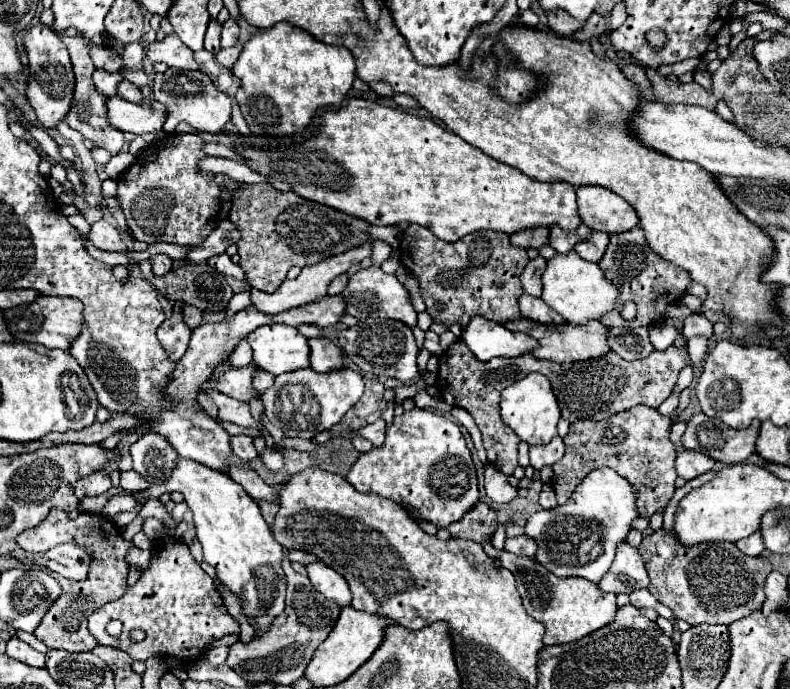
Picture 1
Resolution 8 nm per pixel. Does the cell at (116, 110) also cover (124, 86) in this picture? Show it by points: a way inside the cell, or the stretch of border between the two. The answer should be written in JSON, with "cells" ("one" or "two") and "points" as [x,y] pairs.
{"cells":"two","points":[[116,95],[119,98],[123,98],[123,100],[127,100],[127,102],[132,102],[133,104],[138,104],[139,106],[145,105]]}

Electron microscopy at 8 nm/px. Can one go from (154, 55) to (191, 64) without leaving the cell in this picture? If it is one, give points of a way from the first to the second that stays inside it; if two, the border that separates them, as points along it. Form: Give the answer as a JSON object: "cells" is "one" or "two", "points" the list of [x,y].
{"cells":"one","points":[[173,60]]}

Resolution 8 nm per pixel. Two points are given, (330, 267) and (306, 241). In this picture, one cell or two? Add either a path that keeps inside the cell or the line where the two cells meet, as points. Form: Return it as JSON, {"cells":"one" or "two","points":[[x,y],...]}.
{"cells":"two","points":[[302,269],[305,266],[318,264],[325,260],[325,258],[332,258],[339,254],[344,254],[353,248],[358,248],[363,244],[371,243]]}

